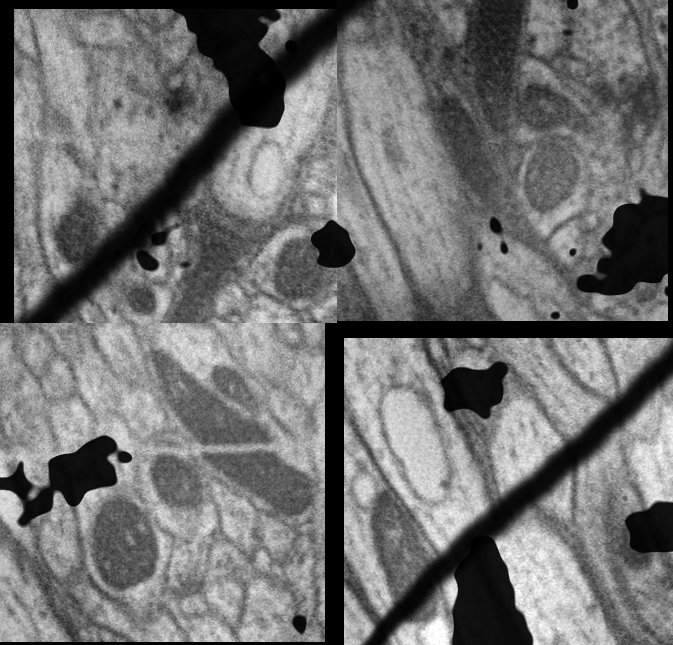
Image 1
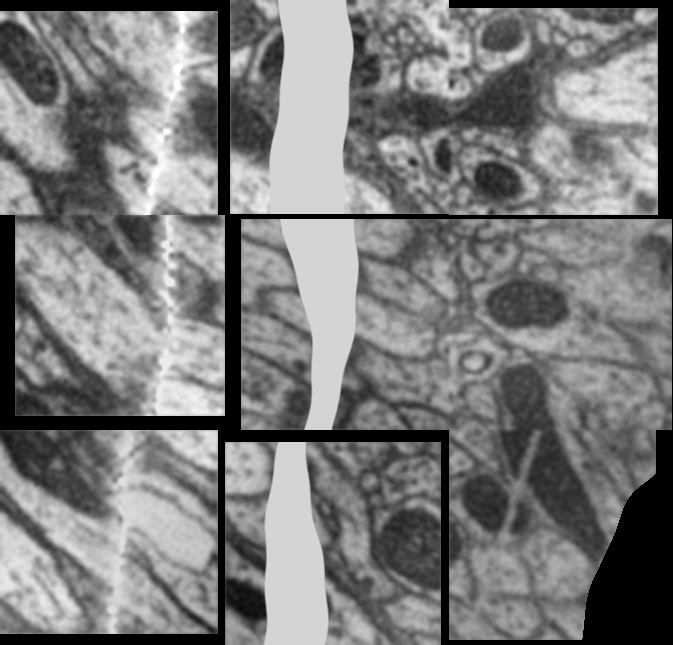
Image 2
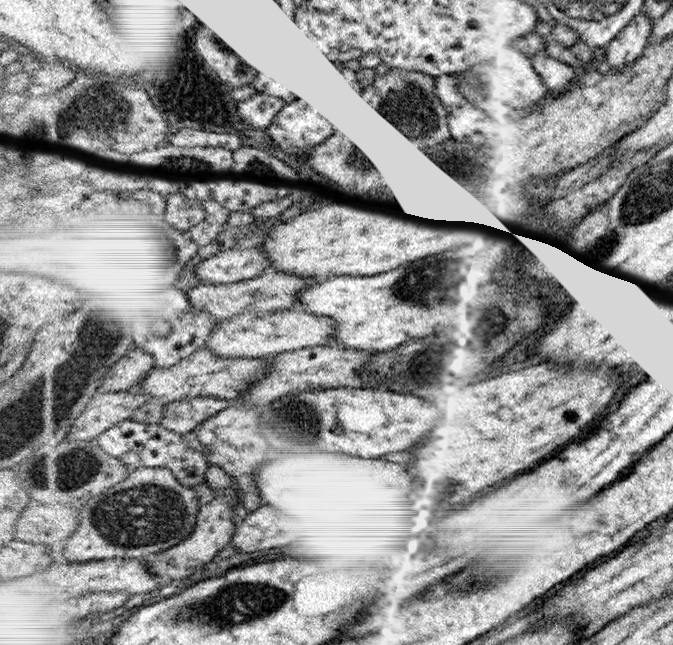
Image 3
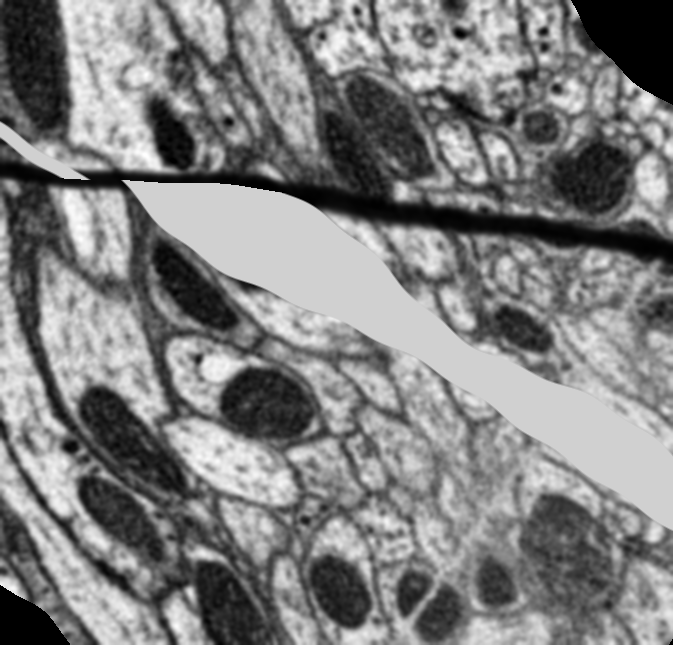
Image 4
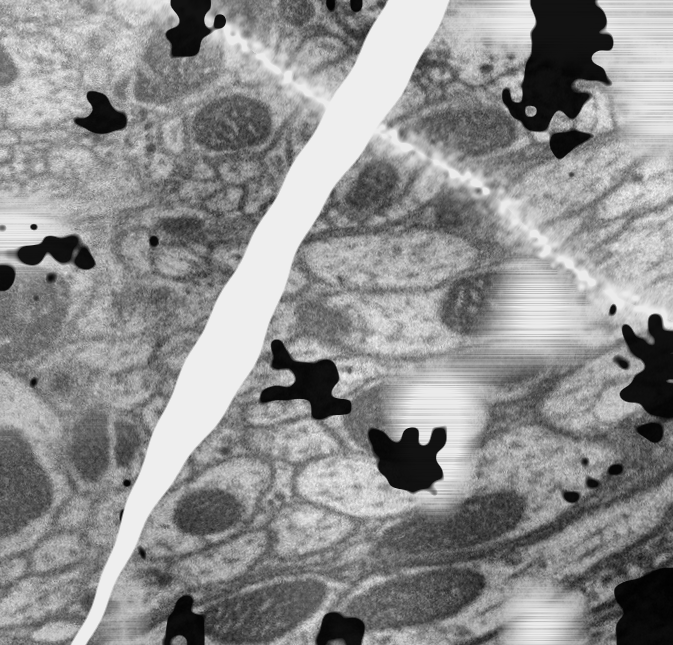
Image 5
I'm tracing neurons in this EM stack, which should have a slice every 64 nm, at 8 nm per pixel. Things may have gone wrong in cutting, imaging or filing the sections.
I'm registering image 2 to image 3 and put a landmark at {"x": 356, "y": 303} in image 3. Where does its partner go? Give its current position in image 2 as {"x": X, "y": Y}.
{"x": 262, "y": 272}

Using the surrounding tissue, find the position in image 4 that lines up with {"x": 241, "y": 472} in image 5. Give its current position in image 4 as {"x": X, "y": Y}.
{"x": 346, "y": 544}

